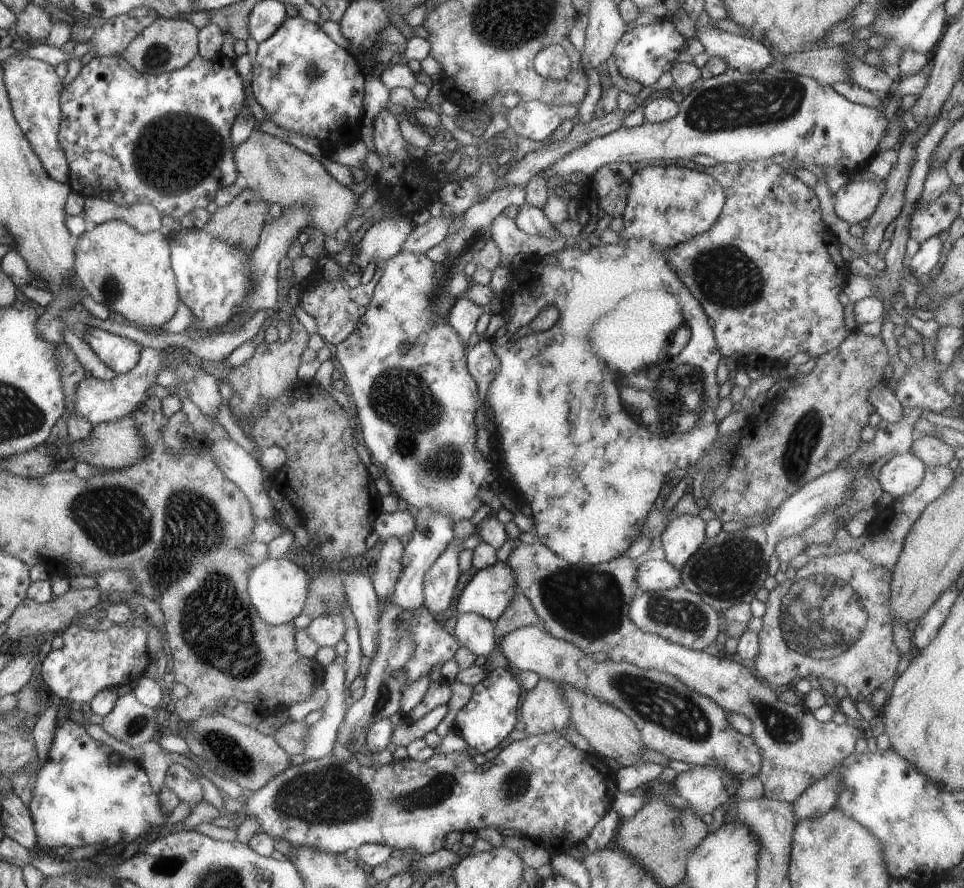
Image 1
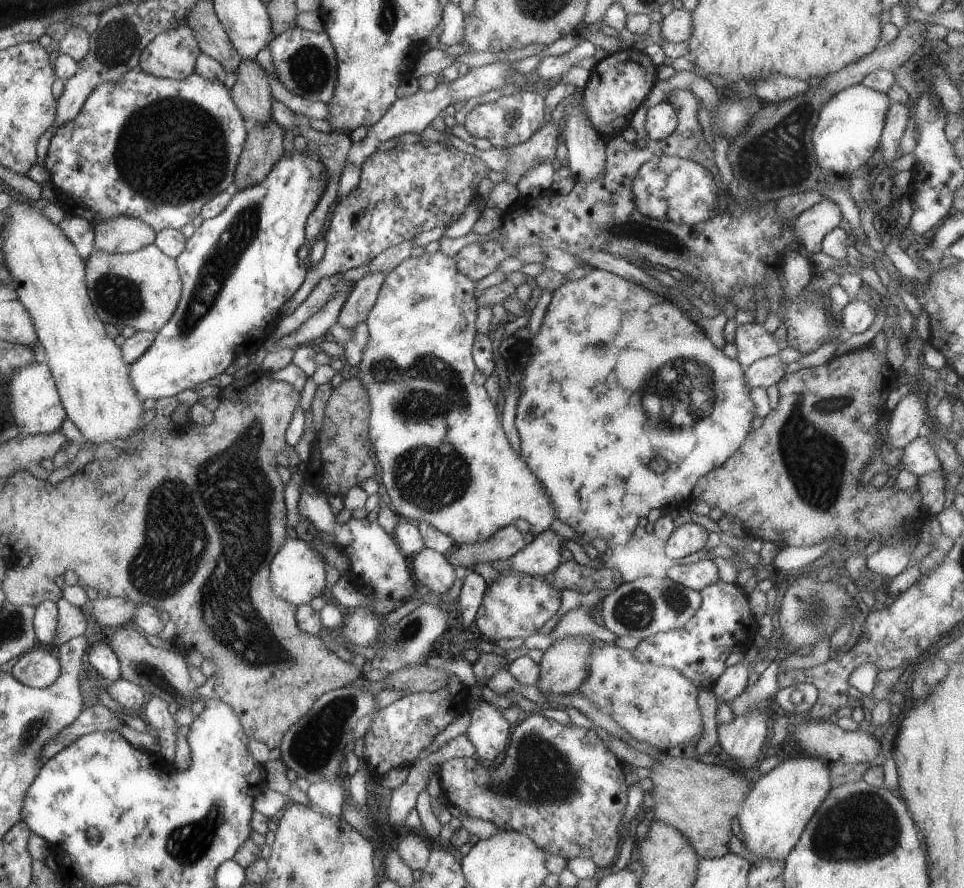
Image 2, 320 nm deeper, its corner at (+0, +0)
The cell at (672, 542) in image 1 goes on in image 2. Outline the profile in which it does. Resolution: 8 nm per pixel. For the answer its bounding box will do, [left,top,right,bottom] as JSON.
[665,523,708,561]

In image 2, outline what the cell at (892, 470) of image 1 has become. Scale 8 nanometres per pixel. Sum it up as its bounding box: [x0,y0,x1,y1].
[901,435,941,476]

